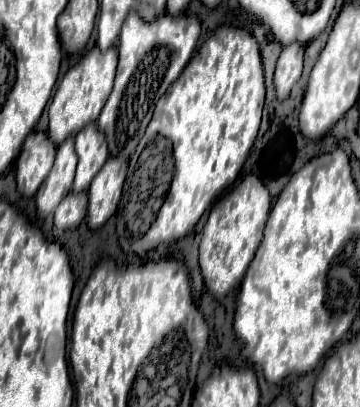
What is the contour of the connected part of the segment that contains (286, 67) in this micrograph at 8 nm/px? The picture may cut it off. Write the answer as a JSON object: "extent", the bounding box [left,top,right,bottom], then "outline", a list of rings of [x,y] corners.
{"extent":[275,44,303,100],"outline":[[[289,44],[283,48],[277,70],[275,70],[275,94],[277,100],[287,100],[291,94],[291,88],[297,84],[303,72],[303,46],[301,44]]]}

